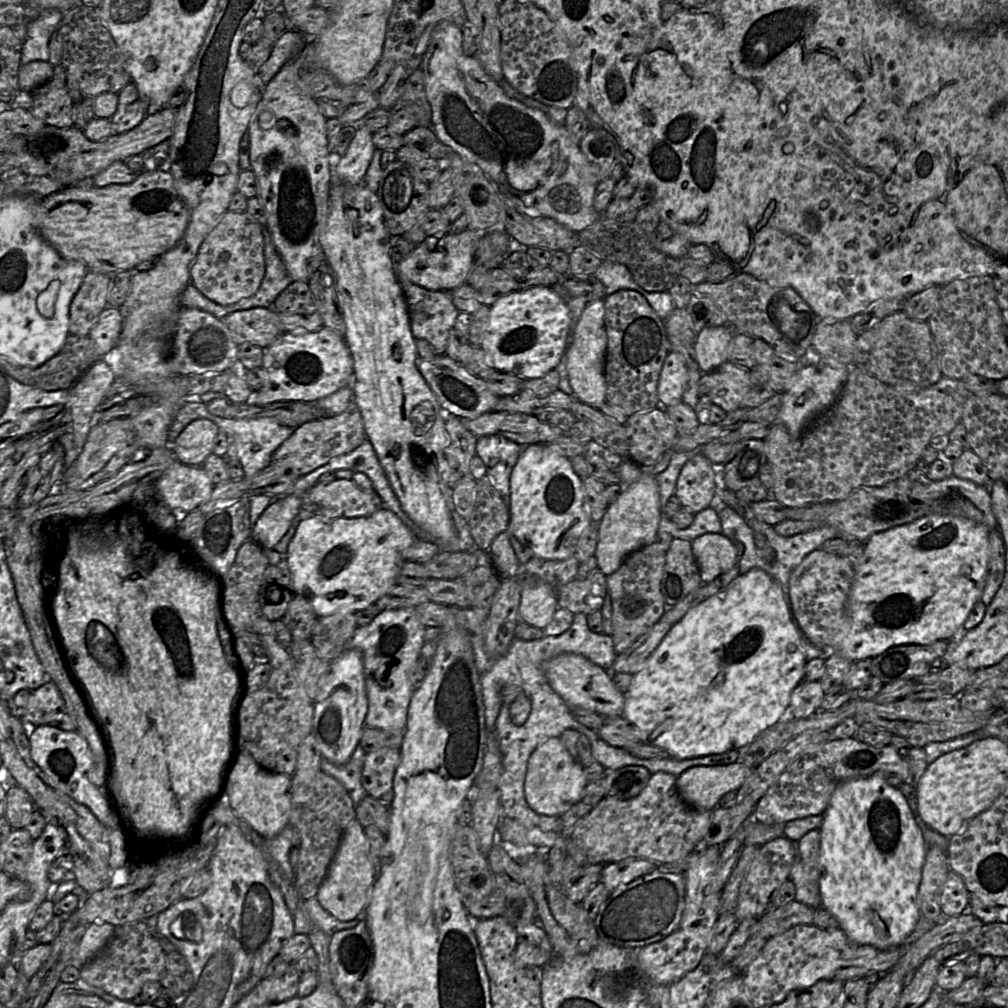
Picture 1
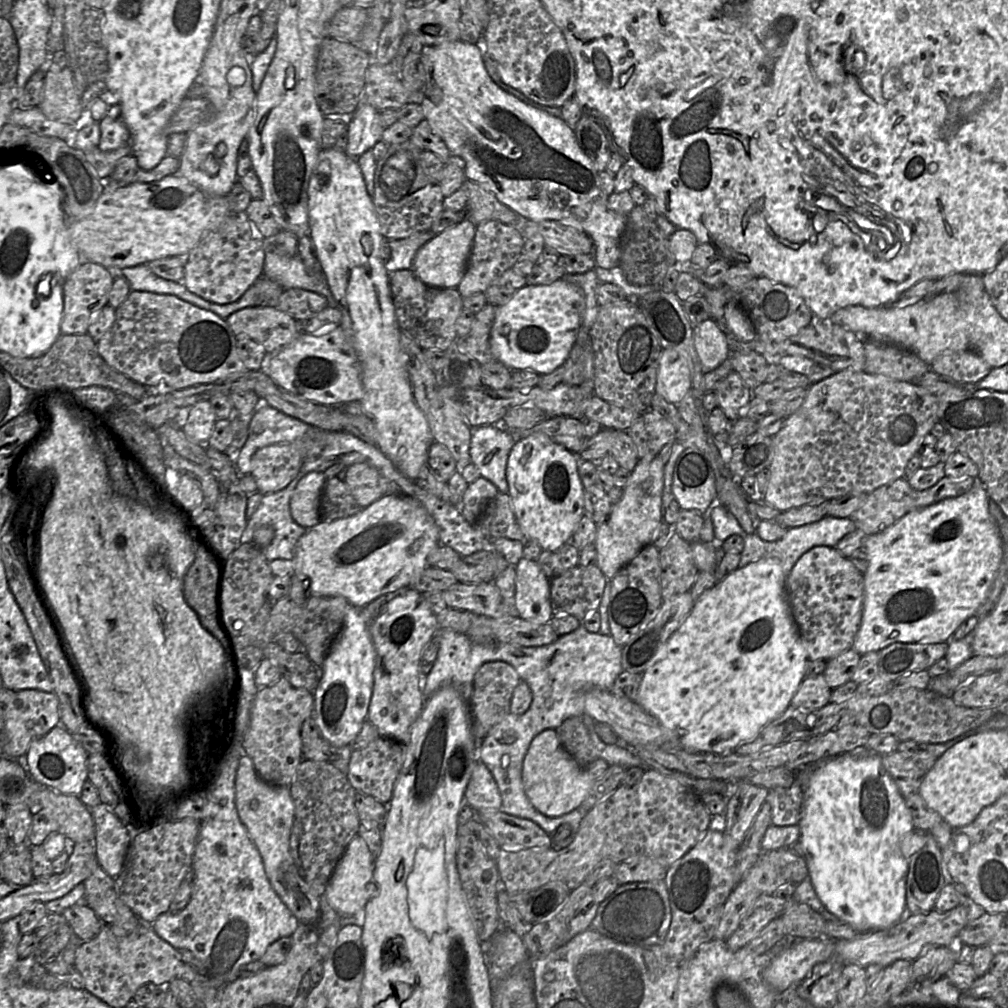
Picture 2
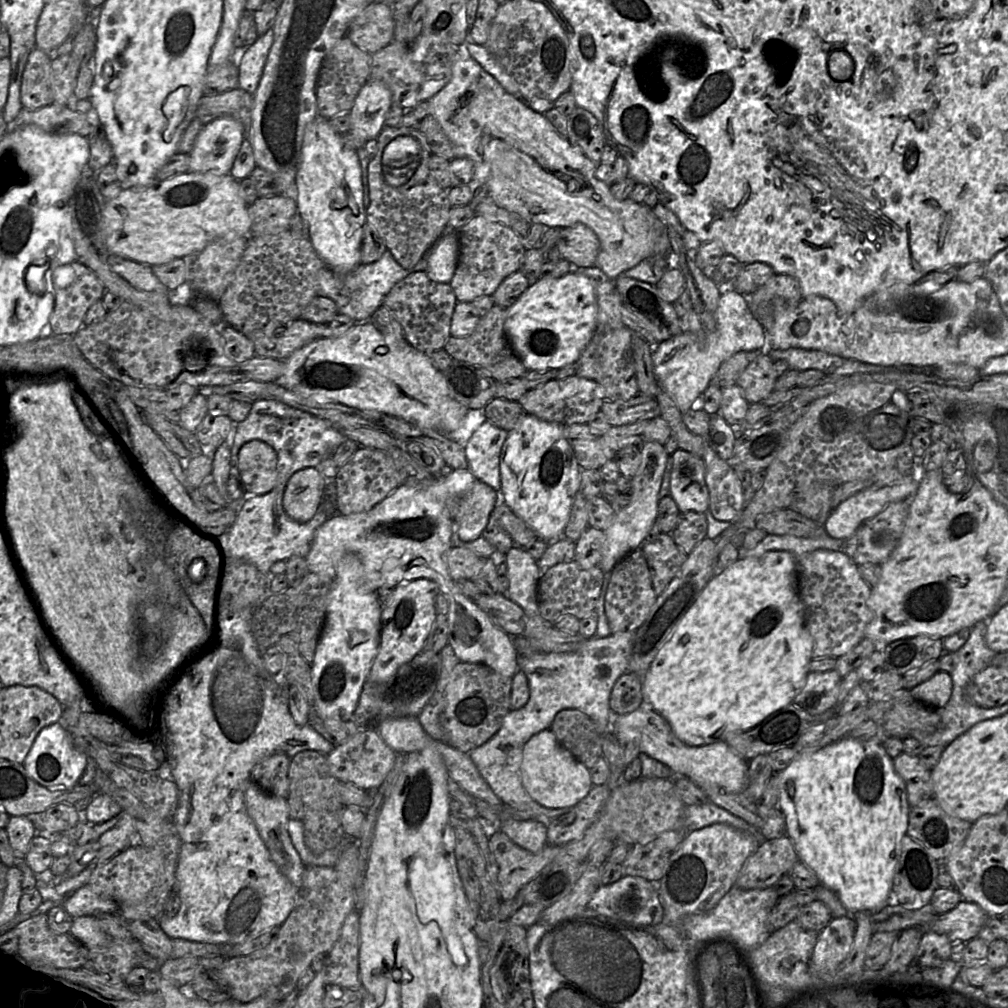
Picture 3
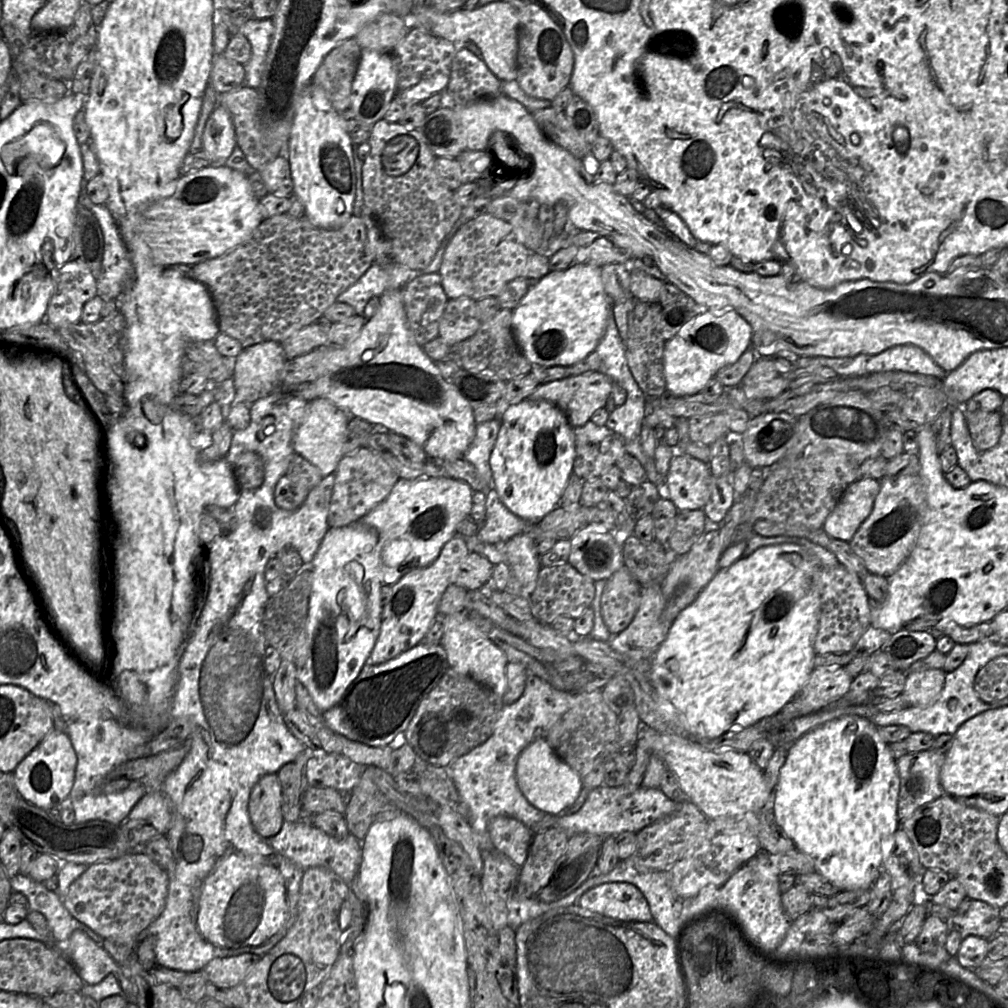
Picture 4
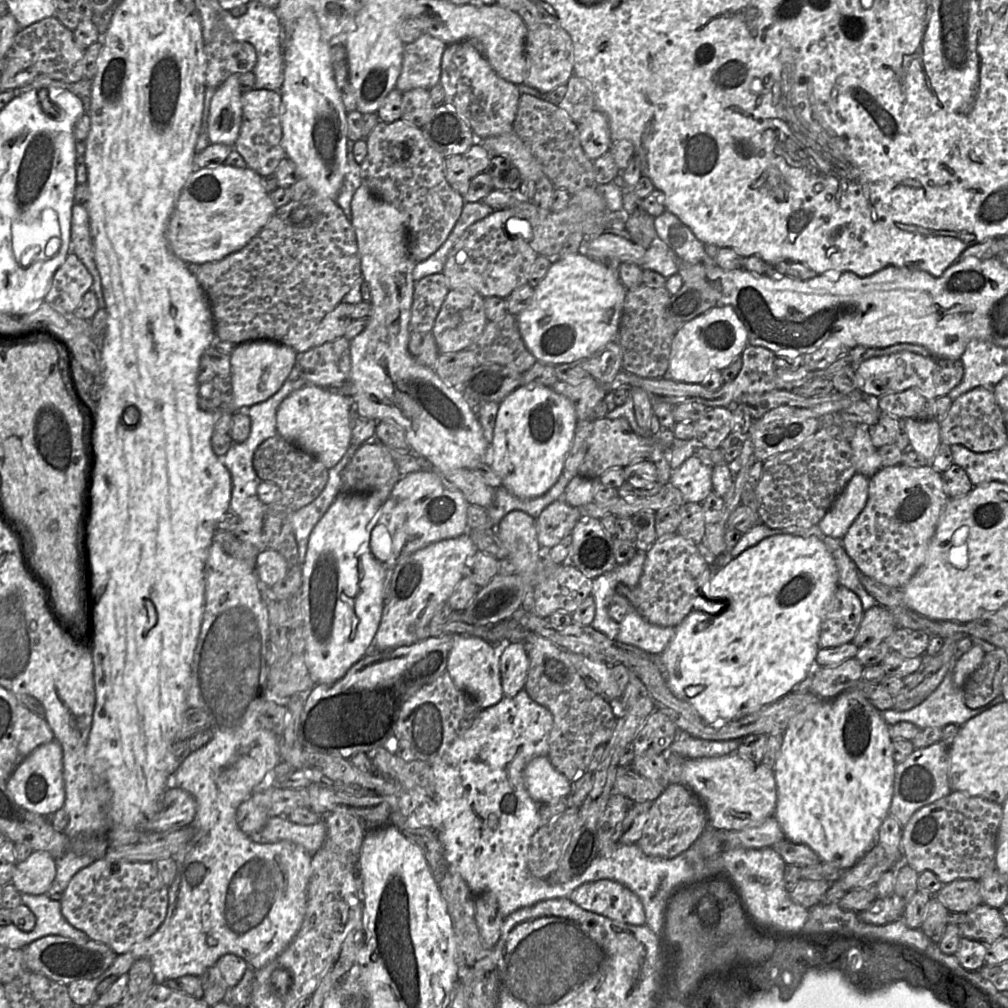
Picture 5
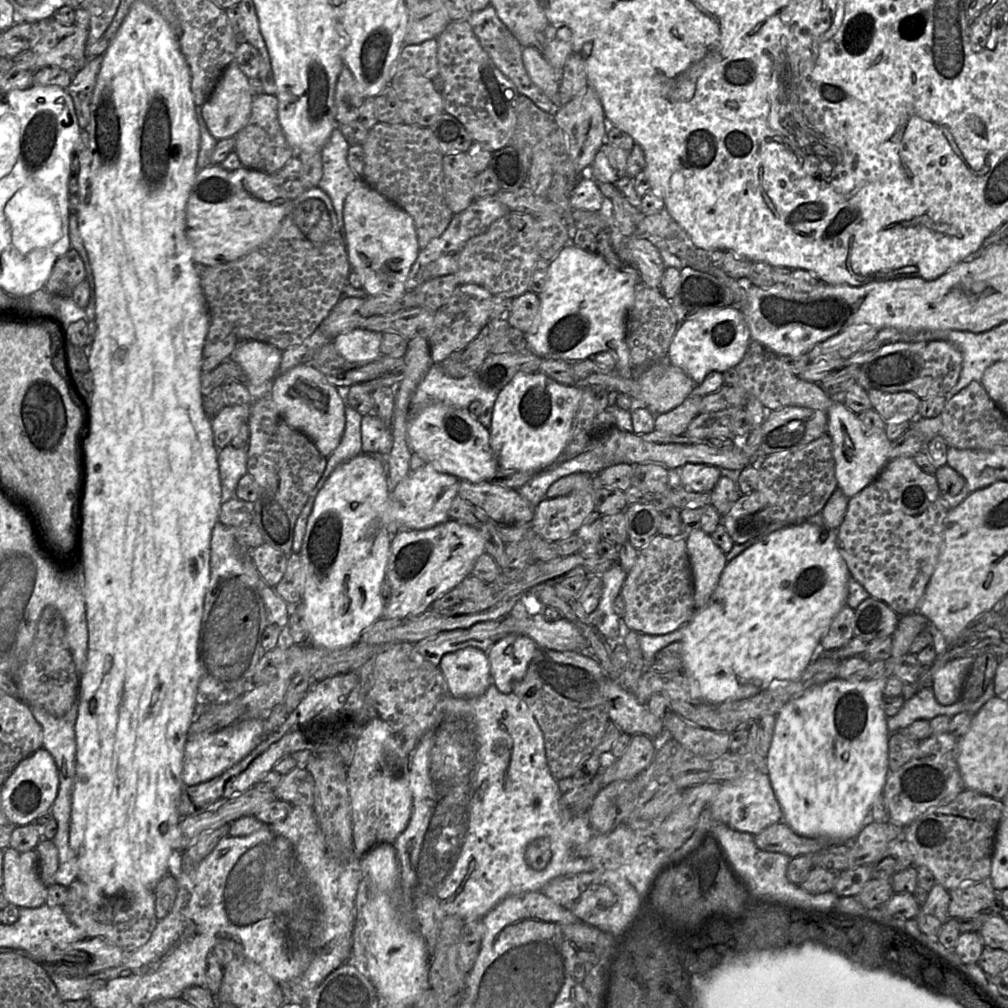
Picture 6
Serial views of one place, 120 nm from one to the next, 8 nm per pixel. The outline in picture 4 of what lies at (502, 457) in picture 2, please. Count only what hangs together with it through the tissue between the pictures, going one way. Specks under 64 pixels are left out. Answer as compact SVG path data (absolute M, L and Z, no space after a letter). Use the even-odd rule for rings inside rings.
M499 418L477 423L474 439L464 453L464 457L477 468L481 476L491 485L492 471L490 466L490 456L498 436L500 426Z

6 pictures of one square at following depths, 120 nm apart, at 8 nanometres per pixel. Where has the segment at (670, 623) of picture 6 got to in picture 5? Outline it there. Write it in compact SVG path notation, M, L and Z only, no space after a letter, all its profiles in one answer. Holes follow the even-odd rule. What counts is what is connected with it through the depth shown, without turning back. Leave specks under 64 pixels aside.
M678 533L657 538L647 550L643 572L638 585L630 589L619 584L617 592L626 596L633 608L648 622L659 626L679 625L703 597L703 587L713 574L696 544Z

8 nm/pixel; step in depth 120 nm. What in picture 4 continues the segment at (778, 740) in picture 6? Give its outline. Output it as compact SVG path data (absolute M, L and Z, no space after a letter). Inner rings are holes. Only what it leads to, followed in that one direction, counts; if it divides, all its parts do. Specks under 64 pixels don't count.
M855 715L834 719L807 732L786 751L774 790L775 820L796 849L811 859L815 872L840 891L869 889L882 871L882 843L900 827L896 761L871 719Z

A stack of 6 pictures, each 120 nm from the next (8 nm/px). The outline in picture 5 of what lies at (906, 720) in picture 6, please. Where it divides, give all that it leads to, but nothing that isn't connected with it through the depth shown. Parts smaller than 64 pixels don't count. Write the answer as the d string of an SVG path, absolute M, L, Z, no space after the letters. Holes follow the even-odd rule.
M950 669L936 690L919 705L906 711L889 709L881 713L889 726L906 721L922 730L927 727L944 728L948 724L962 726L983 711L985 706L970 709L965 705L964 688L954 684Z

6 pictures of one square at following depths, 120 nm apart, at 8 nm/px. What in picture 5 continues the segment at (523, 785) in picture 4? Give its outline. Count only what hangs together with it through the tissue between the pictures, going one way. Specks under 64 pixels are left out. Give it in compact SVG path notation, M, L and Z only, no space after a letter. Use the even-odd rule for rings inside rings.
M548 756L532 759L524 769L525 787L538 804L553 804L567 798L571 782L551 764Z

